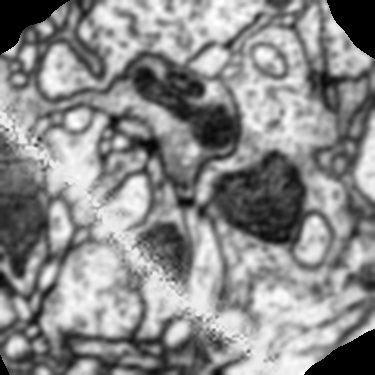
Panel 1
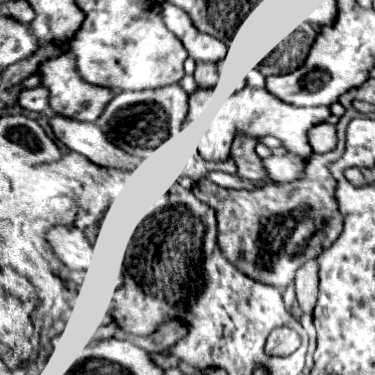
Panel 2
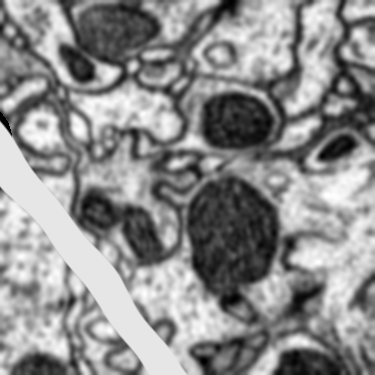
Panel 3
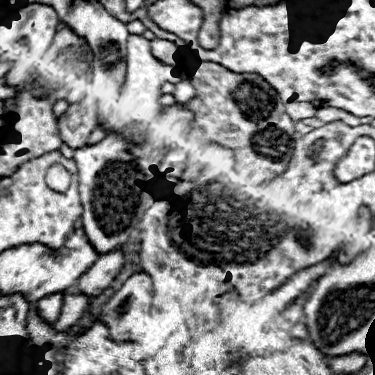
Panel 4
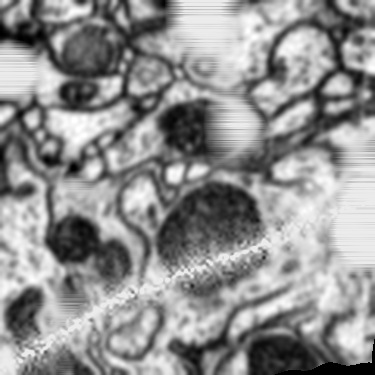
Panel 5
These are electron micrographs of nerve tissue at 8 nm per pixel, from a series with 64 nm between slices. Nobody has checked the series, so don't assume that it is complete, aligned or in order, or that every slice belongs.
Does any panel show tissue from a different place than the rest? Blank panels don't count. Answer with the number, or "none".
none

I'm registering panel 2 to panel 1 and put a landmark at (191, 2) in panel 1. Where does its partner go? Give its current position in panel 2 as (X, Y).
(366, 307)

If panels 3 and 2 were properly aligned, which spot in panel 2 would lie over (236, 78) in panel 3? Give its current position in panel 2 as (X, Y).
(147, 84)

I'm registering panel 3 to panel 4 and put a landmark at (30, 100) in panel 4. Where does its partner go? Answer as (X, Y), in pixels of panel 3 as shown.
(143, 20)

